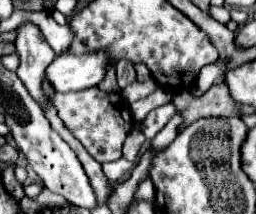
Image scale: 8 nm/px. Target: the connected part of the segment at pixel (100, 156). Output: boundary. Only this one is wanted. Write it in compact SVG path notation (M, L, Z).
M89 87L79 93L57 93L53 105L59 117L65 121L69 131L83 143L93 159L99 163L117 161L121 157L121 147L127 133L133 129L133 117L129 111L129 103L119 93L105 93L99 87Z

